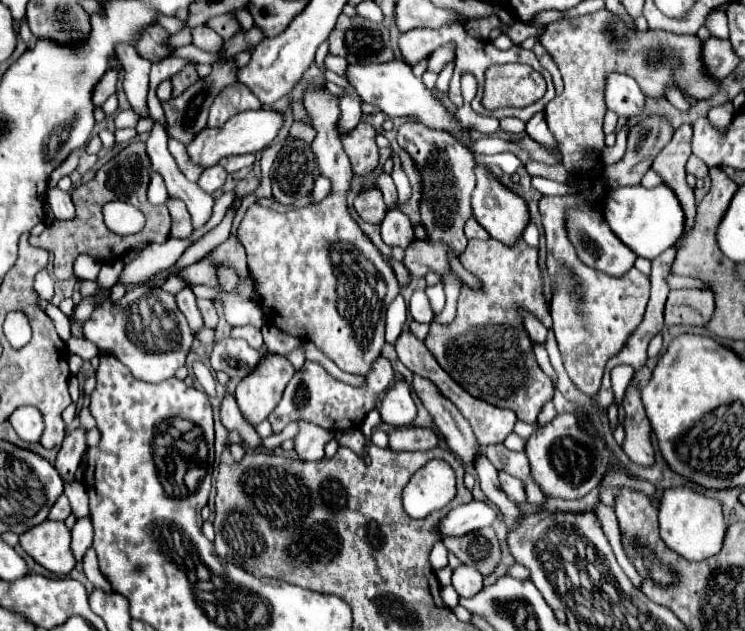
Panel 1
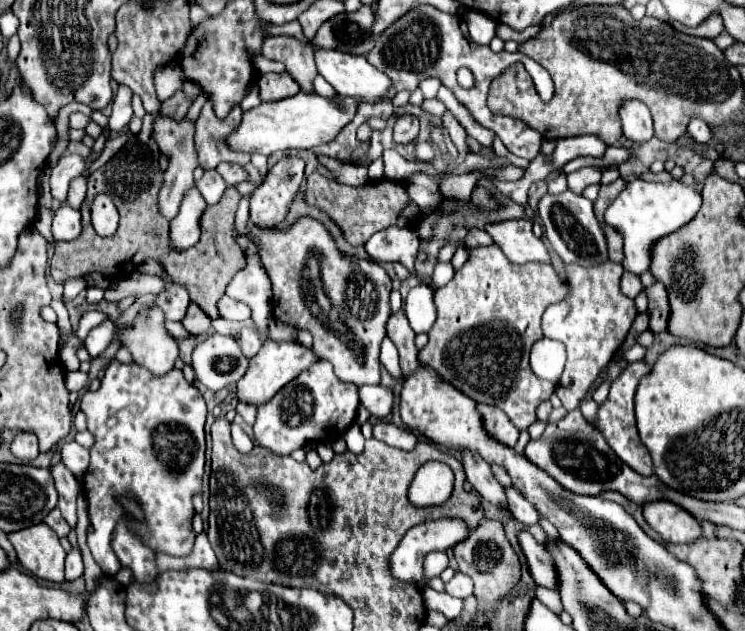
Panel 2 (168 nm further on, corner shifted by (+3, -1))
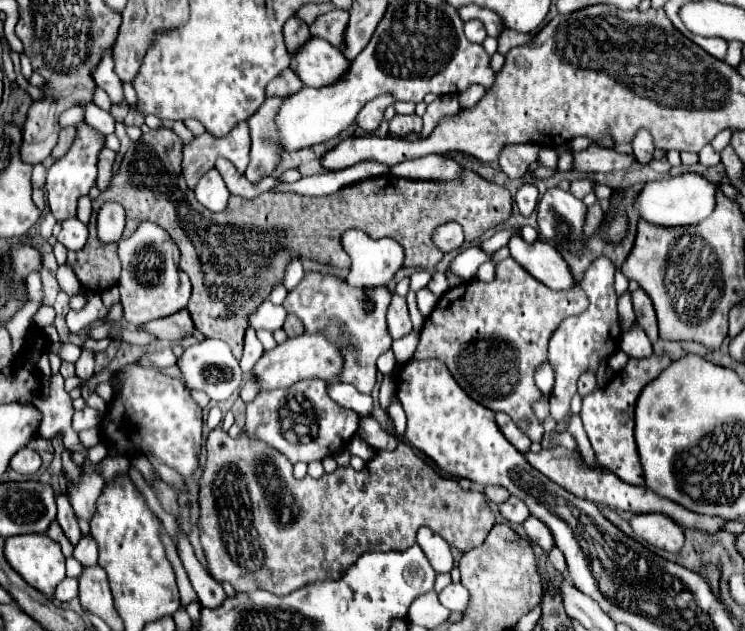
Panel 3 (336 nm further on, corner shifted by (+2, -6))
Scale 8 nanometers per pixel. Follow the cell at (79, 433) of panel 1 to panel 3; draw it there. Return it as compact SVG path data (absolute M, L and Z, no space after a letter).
M63 491L59 497L57 497L57 521L61 525L61 529L65 531L67 539L77 545L79 537L81 537L81 529L79 529L79 523L77 523L77 515L71 507L71 501L69 501L69 493Z

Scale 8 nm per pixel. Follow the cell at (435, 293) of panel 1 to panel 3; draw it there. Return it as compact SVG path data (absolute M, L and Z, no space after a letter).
M467 247L457 257L453 257L449 261L447 271L451 275L463 279L463 281L469 281L475 275L479 263L483 263L483 261L491 261L491 255L489 253L483 253L479 247Z

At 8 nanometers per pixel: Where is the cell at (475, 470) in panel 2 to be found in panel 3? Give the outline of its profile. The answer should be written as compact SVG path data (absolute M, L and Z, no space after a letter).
M513 495L499 505L499 513L511 523L523 523L529 517L529 509L525 507L525 503L521 499L515 499Z

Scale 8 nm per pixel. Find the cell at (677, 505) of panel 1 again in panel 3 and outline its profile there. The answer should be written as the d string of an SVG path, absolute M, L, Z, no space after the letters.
M635 515L629 523L639 537L671 553L677 553L685 543L683 527L673 519L667 519L667 515Z

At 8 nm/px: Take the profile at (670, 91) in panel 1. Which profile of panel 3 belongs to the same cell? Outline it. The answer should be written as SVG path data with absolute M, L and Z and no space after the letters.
M705 145L701 151L699 151L699 161L703 163L703 165L715 165L715 163L719 163L721 161L721 157L711 149L711 145Z

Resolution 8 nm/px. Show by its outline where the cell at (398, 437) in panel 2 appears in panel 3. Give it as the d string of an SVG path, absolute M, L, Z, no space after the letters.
M373 417L361 419L359 421L359 431L357 431L373 449L385 449L385 451L393 451L399 445L399 439L389 433L387 429L383 429Z

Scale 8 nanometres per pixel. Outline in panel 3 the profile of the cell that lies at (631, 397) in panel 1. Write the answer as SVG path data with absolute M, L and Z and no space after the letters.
M651 355L643 359L629 359L629 363L617 371L611 381L597 389L595 393L587 395L583 399L583 427L587 431L587 437L593 445L597 461L619 475L619 479L631 483L631 485L643 485L643 467L639 463L639 453L635 447L635 437L633 437L633 427L635 427L635 401L641 393L641 389L653 381L665 367L671 363L669 357L665 355Z

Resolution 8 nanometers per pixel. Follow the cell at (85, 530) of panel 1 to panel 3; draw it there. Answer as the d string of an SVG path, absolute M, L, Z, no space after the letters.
M65 577L57 585L57 591L53 597L59 601L71 601L73 597L77 597L77 593L79 593L79 579L77 577Z

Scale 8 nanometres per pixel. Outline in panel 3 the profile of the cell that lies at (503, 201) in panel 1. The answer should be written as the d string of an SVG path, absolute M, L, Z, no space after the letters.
M515 233L509 239L509 251L511 257L525 267L537 281L545 283L551 289L571 289L573 287L573 275L567 269L567 263L557 253L557 249L551 243L537 241L535 245L529 245L519 233Z

